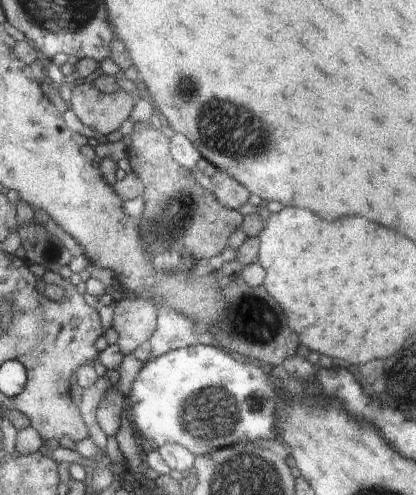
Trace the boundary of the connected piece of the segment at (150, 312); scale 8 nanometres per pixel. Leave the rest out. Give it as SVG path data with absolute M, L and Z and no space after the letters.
M144 296L123 299L114 308L113 328L119 333L118 344L126 355L135 354L158 330L158 308L152 298Z

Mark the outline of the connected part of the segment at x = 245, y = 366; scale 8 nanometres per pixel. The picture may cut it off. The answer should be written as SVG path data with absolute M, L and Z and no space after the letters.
M205 341L188 348L173 350L170 354L160 356L158 360L147 361L134 382L132 394L128 397L133 426L140 435L140 441L146 444L148 449L158 449L166 444L180 444L198 458L202 458L218 448L234 446L238 442L244 443L244 440L272 438L276 428L276 406L280 400L278 394L274 394L272 386L283 371L275 365L267 368L258 364L252 366L248 362L236 360L236 356L217 348L215 344L210 346L210 342Z

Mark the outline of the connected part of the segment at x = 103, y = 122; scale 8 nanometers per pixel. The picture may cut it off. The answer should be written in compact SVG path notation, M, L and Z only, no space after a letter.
M81 83L73 89L72 104L75 114L86 126L107 135L124 126L137 101L124 89L108 94L93 83Z

